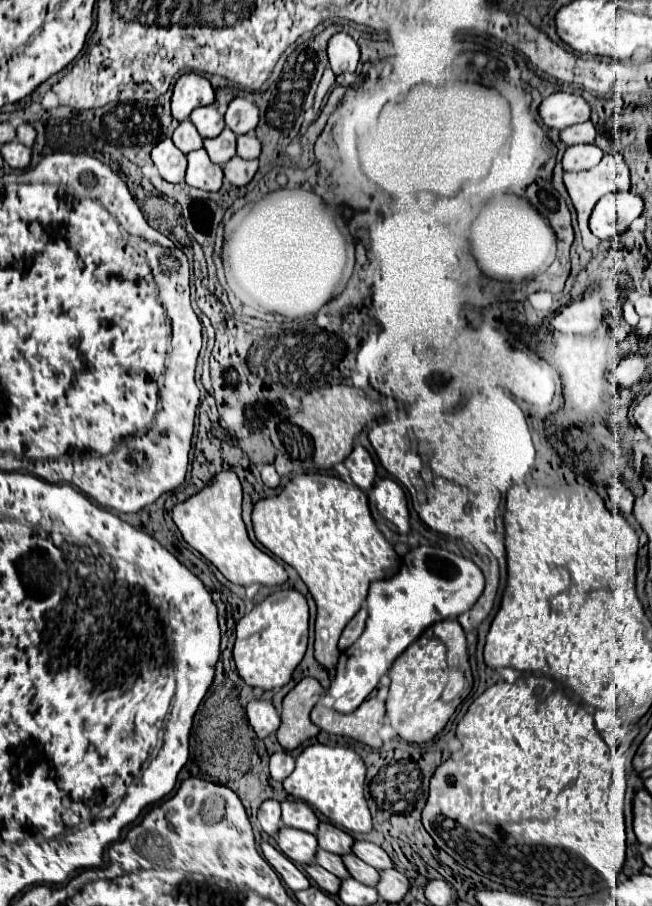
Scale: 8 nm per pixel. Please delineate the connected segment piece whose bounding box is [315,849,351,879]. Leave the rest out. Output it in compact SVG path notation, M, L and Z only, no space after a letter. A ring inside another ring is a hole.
M319 849L319 851L317 851L317 857L315 857L315 861L317 861L321 867L325 867L327 871L331 871L333 875L341 877L341 879L347 879L347 877L351 877L351 875L347 873L347 867L343 865L341 857L339 857L339 855L335 855L335 853L327 853L327 851Z

